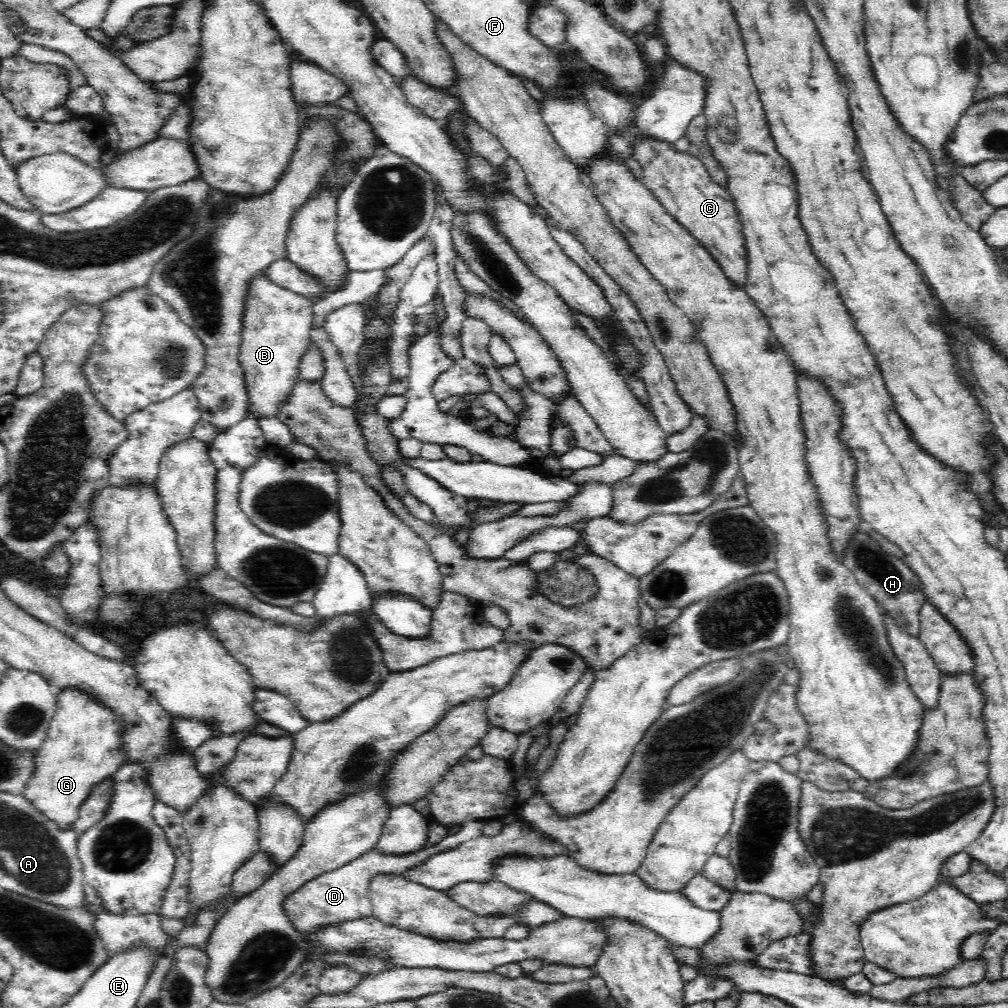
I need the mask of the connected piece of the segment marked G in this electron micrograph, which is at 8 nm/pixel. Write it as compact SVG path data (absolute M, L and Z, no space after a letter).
M68 692L57 698L57 712L46 739L41 752L34 757L30 778L21 795L59 832L76 833L82 808L93 788L125 764L119 728L114 716L98 704Z

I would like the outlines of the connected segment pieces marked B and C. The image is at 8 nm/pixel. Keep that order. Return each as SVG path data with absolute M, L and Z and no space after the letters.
M261 275L250 286L246 304L242 345L239 351L247 394L246 419L273 419L281 416L298 384L299 362L311 341L311 301L264 281Z
M648 140L638 144L634 157L644 165L643 185L656 197L664 211L682 224L682 229L698 241L704 251L710 253L734 287L745 290L749 284L751 263L743 224L728 189L715 184L700 159L688 151L677 152L672 144Z

